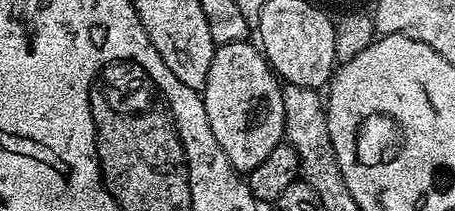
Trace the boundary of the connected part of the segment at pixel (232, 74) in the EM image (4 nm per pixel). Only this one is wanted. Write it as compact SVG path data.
M231 42L214 51L203 89L207 122L211 122L215 142L219 142L237 172L247 174L255 170L255 166L285 140L282 87L282 81L269 67L265 53L256 43Z

